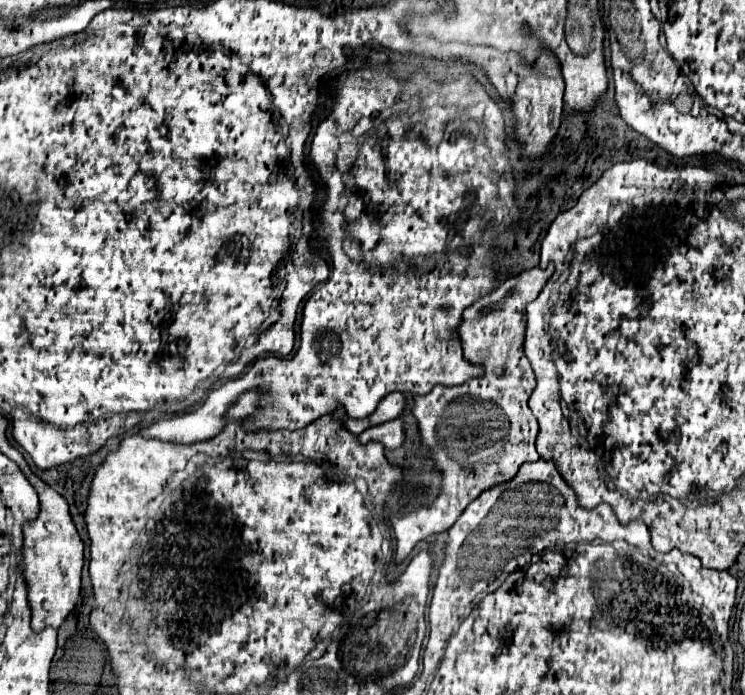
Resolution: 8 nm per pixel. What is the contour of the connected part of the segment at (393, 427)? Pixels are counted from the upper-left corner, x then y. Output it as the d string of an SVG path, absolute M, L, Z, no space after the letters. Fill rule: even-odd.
M393 419L393 421L383 423L383 425L369 427L357 439L359 439L361 445L367 445L371 441L379 441L379 443L383 443L385 449L397 449L397 447L401 447L403 437L405 437L405 433L403 433L403 427L401 427L401 419Z

